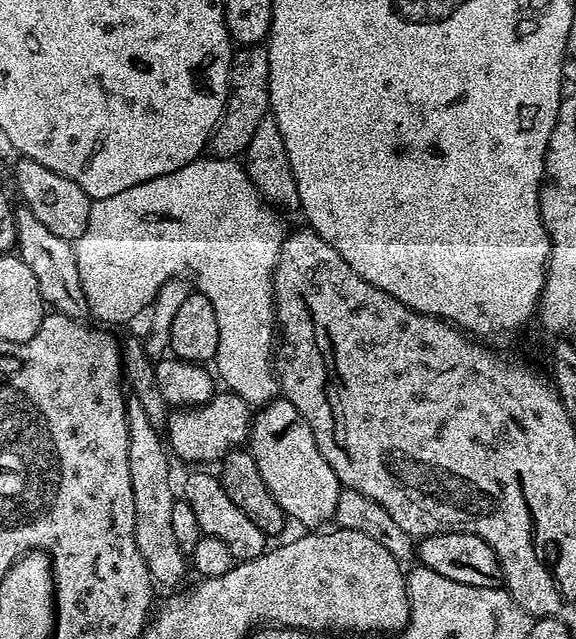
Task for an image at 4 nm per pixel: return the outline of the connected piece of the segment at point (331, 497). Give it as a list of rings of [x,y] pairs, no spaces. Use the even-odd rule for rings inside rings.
[[[277,396],[255,410],[250,434],[250,452],[254,463],[258,463],[258,472],[261,473],[266,487],[270,487],[270,495],[274,495],[278,507],[282,507],[284,514],[291,520],[293,517],[294,520],[308,525],[304,527],[324,527],[327,526],[324,525],[327,521],[331,522],[335,518],[342,488],[342,477],[335,474],[333,468],[322,457],[309,424],[298,413],[298,408],[288,402],[284,396]]]

